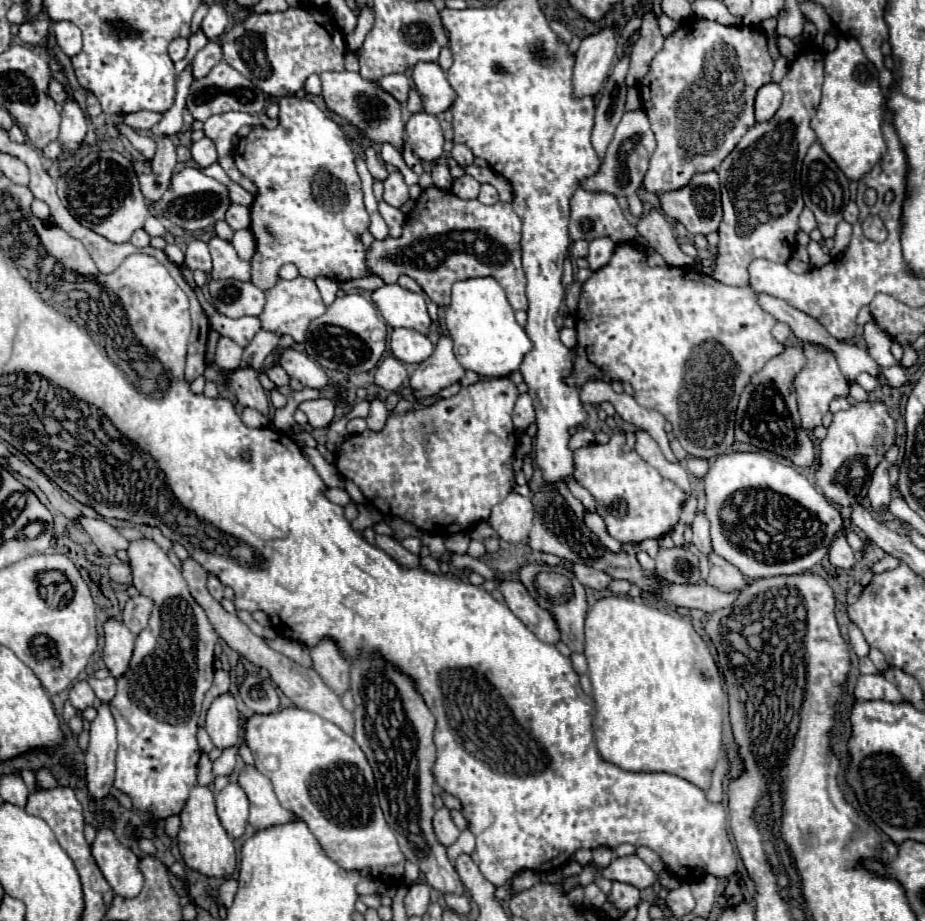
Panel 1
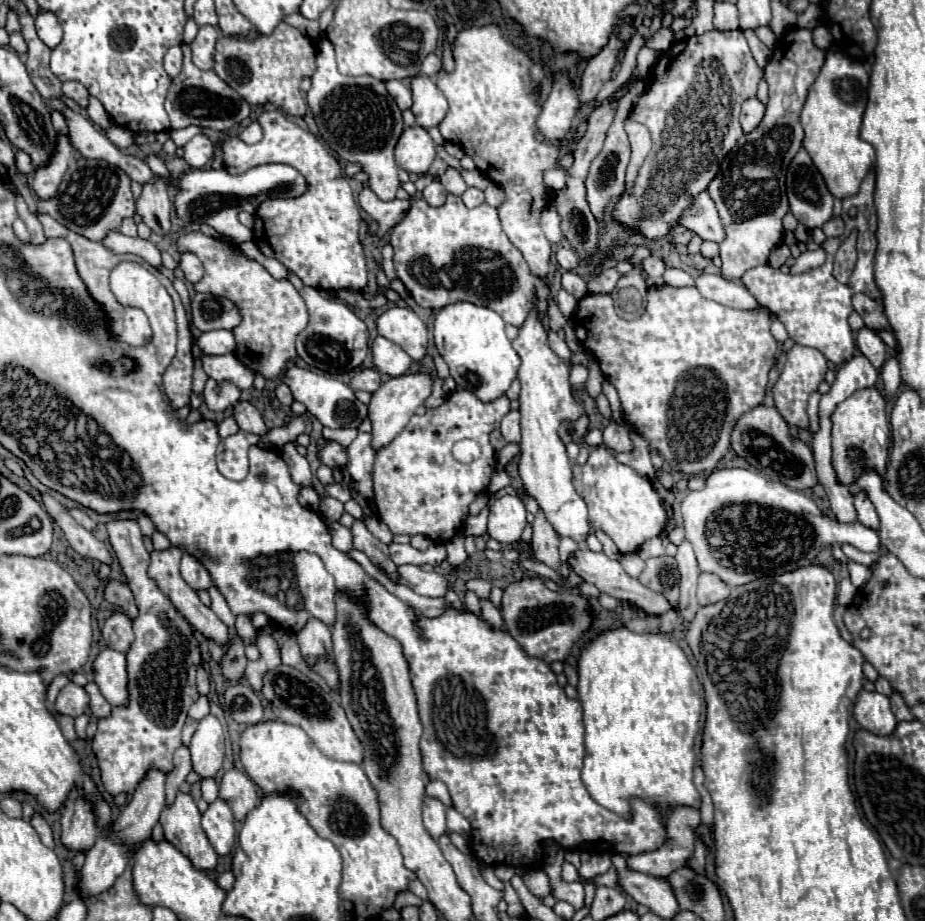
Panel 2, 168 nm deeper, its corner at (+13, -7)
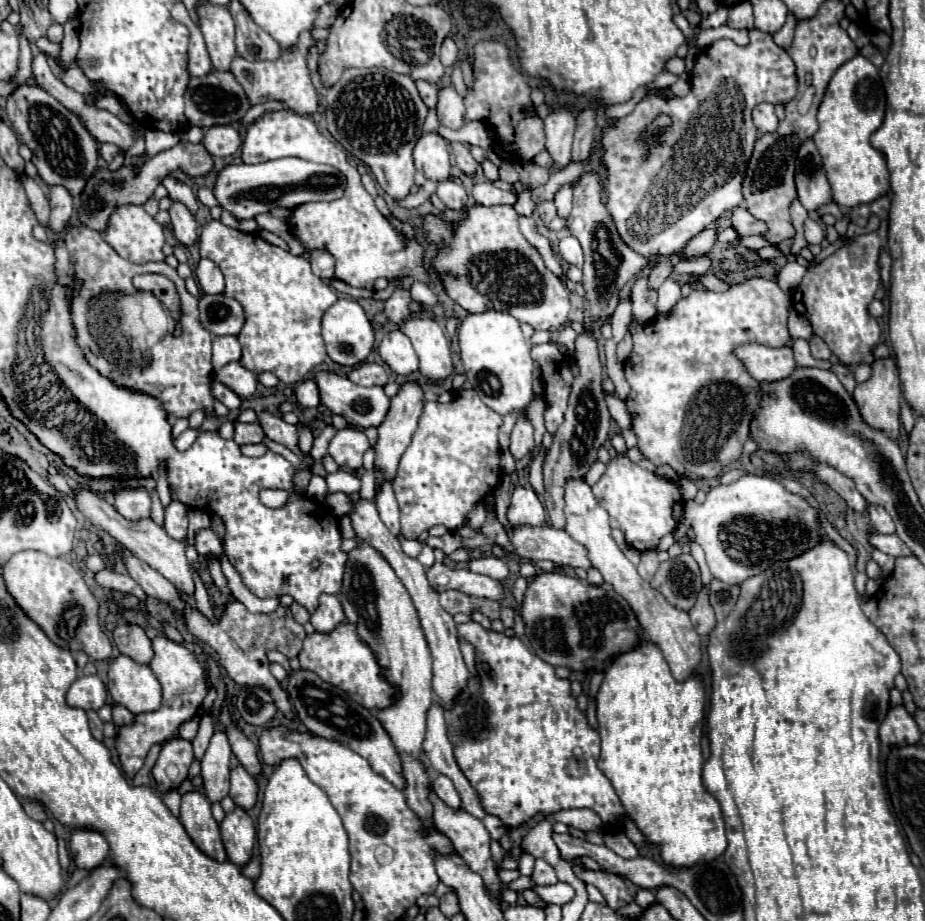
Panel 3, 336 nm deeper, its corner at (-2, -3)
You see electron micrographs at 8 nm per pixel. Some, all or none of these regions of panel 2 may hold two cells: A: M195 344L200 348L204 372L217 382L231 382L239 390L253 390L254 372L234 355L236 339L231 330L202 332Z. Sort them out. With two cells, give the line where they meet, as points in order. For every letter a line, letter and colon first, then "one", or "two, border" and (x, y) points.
A: two, border (233, 354), (217, 355), (201, 355)

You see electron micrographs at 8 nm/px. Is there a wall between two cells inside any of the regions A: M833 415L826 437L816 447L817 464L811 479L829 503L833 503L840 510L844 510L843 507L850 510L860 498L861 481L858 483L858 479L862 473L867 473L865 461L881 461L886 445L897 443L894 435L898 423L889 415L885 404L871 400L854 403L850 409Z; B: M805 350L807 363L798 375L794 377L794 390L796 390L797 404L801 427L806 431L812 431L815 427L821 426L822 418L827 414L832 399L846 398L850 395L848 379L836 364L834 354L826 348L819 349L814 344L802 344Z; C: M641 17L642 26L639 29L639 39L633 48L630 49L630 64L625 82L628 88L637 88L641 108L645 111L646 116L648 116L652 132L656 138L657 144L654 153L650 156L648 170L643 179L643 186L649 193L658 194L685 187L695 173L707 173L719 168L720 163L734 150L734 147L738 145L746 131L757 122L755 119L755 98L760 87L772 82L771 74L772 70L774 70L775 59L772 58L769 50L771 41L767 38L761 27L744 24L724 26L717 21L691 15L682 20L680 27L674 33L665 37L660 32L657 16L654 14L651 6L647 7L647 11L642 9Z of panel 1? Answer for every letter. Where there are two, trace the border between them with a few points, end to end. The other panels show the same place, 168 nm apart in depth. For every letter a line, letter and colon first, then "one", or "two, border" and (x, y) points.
A: one
B: one
C: two, border (665, 37), (661, 48), (648, 63), (648, 70), (636, 87)

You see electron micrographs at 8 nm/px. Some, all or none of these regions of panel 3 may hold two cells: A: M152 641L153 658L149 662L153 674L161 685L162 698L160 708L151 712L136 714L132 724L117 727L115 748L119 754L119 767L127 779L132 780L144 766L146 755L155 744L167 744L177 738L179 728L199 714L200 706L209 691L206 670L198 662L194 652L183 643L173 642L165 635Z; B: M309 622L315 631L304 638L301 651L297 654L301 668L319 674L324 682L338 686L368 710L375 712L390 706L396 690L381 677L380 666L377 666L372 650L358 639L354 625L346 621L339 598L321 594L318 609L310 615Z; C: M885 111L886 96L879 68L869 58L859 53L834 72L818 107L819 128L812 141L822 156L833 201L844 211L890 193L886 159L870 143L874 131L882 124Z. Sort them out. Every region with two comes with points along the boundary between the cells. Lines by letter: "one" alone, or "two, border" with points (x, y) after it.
A: one
B: two, border (345, 621), (340, 623), (330, 633), (315, 632)
C: one

